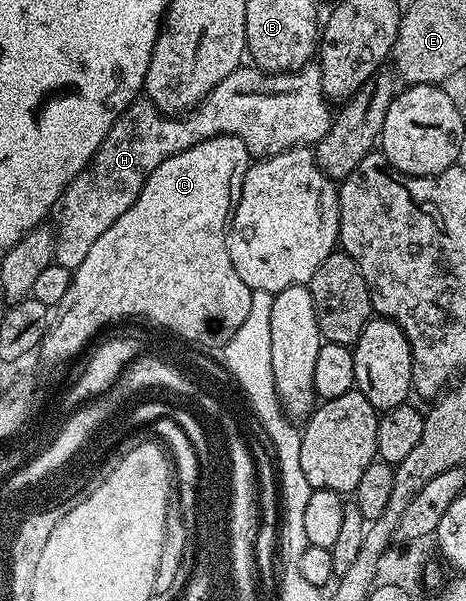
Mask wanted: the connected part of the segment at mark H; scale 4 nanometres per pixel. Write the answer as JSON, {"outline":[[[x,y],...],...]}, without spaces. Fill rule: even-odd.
{"outline":[[[243,64],[224,76],[224,80],[212,88],[209,96],[185,116],[163,114],[149,98],[135,98],[134,103],[114,121],[90,163],[71,180],[70,187],[62,195],[62,219],[56,225],[54,235],[54,262],[74,271],[84,261],[84,256],[88,256],[88,248],[96,244],[98,237],[108,232],[108,228],[112,228],[112,224],[116,224],[116,220],[120,220],[120,216],[124,216],[124,212],[136,204],[136,196],[140,196],[140,188],[144,188],[148,176],[152,176],[152,172],[156,172],[164,160],[192,148],[192,144],[200,144],[212,136],[231,134],[244,140],[248,152],[255,159],[270,158],[294,146],[319,142],[328,132],[332,121],[329,105],[331,103],[322,90],[322,67],[317,64],[307,64],[301,70],[291,70],[289,74],[272,74],[253,65]]]}

